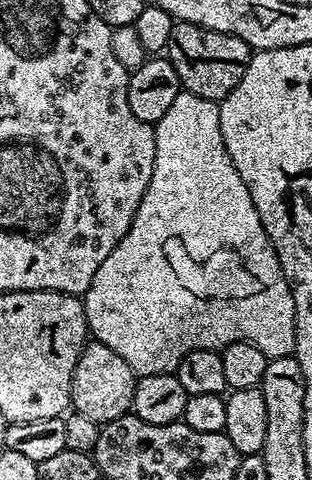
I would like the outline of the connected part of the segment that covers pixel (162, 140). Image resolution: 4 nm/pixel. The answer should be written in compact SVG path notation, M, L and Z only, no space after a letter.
M181 89L178 93L178 97L174 97L174 101L171 103L169 111L163 115L162 121L158 121L154 125L154 130L156 132L154 173L150 177L150 185L146 185L146 193L138 205L138 213L134 213L134 221L130 225L126 237L122 237L122 241L118 241L118 245L114 245L114 253L110 253L110 257L106 257L106 261L102 261L102 265L98 265L98 273L94 273L94 281L90 281L90 289L86 289L86 293L82 297L91 338L97 343L101 343L110 349L114 349L114 353L118 353L118 357L122 357L122 361L126 361L126 365L130 365L130 369L135 375L137 375L137 377L142 375L153 375L154 373L166 373L167 375L175 373L180 364L180 359L186 357L186 353L190 353L196 347L210 349L211 351L220 351L223 348L229 347L231 343L252 343L268 360L293 354L296 350L296 310L294 309L292 290L288 284L288 279L282 273L282 265L278 261L278 253L274 249L270 237L266 237L266 229L258 217L258 209L254 209L254 201L250 201L250 189L246 189L246 181L242 181L238 169L234 169L234 165L230 161L230 153L226 153L226 141L222 141L219 102L214 99L207 99L206 97L198 97L198 93L190 93L189 91Z

